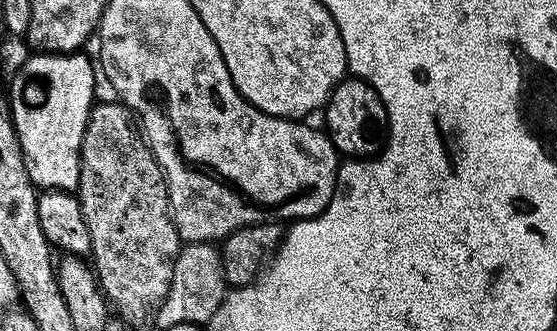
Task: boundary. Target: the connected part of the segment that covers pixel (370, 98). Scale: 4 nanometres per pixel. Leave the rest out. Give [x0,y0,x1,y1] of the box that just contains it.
[323,76,389,159]

